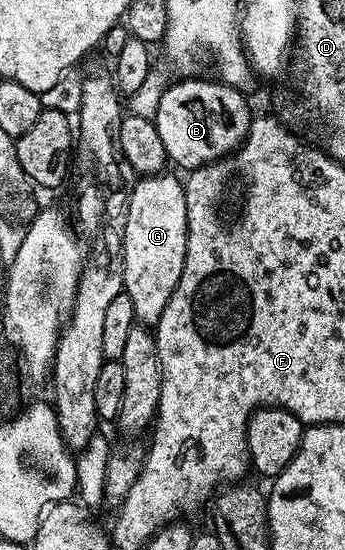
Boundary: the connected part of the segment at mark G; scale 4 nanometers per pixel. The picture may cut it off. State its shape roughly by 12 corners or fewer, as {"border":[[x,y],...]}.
{"border":[[144,176],[124,217],[124,293],[152,328],[182,274],[181,179]]}

